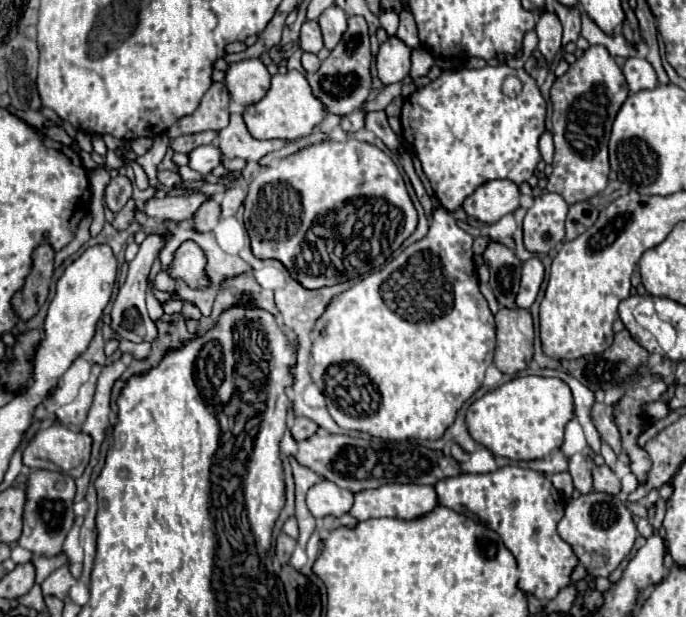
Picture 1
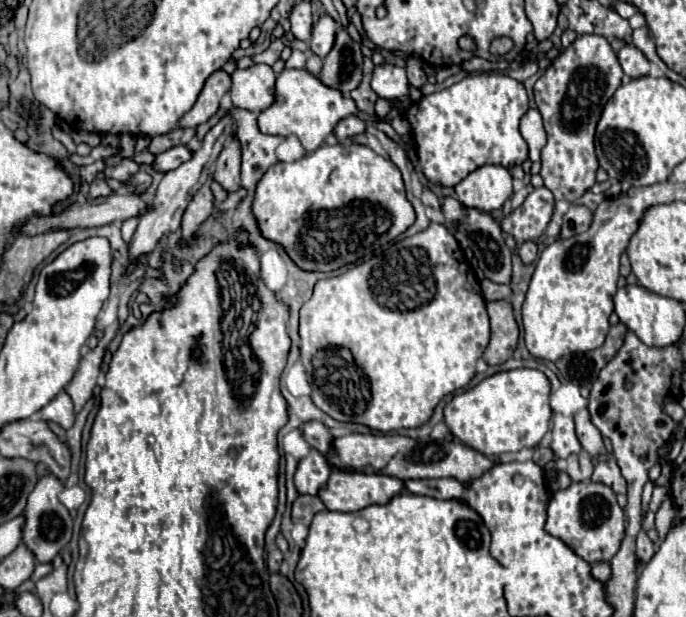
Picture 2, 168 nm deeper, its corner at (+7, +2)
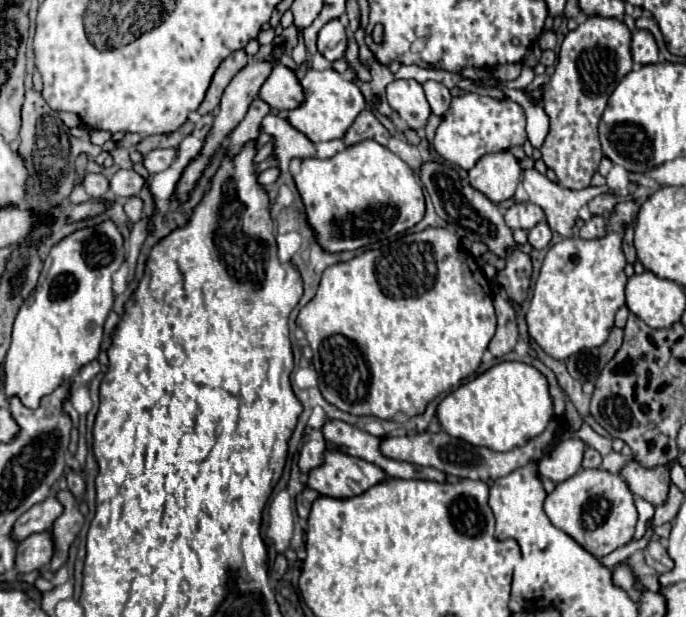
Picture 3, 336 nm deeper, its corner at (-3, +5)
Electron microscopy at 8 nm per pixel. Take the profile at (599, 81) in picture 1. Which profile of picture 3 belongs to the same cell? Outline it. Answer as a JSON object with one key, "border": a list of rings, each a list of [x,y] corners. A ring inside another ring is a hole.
{"border":[[[590,16],[586,18],[576,30],[568,32],[562,46],[560,56],[554,74],[550,76],[550,82],[544,88],[542,94],[542,106],[546,114],[550,116],[550,134],[546,136],[546,142],[542,146],[542,160],[554,174],[558,176],[558,182],[564,188],[588,188],[592,176],[598,172],[598,164],[602,160],[602,148],[598,140],[598,122],[602,118],[602,112],[608,104],[610,92],[622,82],[622,78],[632,70],[632,56],[630,56],[630,30],[624,26],[624,22],[616,18],[600,18]]]}

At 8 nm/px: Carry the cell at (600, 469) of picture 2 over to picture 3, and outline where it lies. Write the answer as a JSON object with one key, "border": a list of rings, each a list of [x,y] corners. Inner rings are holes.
{"border":[[[632,460],[624,464],[620,476],[626,480],[632,494],[648,500],[652,506],[660,506],[666,500],[668,486],[670,486],[670,470],[666,466],[646,470]]]}

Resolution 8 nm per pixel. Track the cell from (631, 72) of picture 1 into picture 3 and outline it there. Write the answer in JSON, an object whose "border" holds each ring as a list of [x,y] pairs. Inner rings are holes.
{"border":[[[636,30],[632,34],[632,58],[640,66],[658,62],[658,46],[656,46],[656,42],[654,42],[650,32]]]}

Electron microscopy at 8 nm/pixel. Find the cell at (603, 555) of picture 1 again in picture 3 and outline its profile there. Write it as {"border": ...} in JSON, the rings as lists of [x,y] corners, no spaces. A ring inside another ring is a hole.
{"border":[[[578,470],[568,480],[560,482],[544,502],[550,522],[572,536],[584,550],[596,558],[608,556],[620,546],[626,546],[634,538],[638,512],[634,506],[634,494],[626,486],[620,474],[606,470]]]}

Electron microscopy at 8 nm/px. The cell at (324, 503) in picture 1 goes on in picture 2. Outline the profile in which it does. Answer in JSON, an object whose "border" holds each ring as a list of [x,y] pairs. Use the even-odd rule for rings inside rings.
{"border":[[[310,449],[310,453],[304,459],[300,459],[296,467],[294,483],[298,493],[318,495],[320,487],[324,487],[324,483],[328,481],[328,475],[330,475],[328,459],[320,451]]]}

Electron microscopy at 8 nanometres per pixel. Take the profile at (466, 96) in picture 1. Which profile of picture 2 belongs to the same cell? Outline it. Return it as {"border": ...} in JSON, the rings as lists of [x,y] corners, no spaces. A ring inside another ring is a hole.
{"border":[[[474,75],[464,77],[462,81],[438,93],[424,95],[418,103],[412,103],[412,107],[408,107],[402,115],[412,125],[412,137],[418,145],[416,153],[426,179],[432,183],[454,187],[468,173],[472,173],[482,165],[502,165],[510,169],[512,165],[520,165],[522,161],[528,159],[528,145],[518,131],[518,123],[526,111],[528,111],[528,95],[522,83],[506,75]]]}

